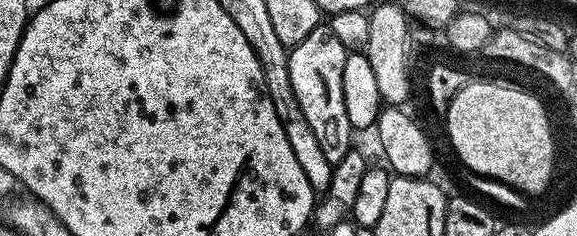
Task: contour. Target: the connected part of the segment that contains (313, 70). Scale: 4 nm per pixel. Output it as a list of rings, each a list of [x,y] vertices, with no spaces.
[[[321,25],[309,33],[288,53],[290,65],[290,85],[294,85],[294,97],[302,105],[302,113],[318,137],[318,145],[326,161],[338,164],[348,151],[352,150],[350,117],[346,117],[346,101],[342,101],[342,69],[346,66],[346,57],[350,54],[342,41],[334,37],[331,26]]]

